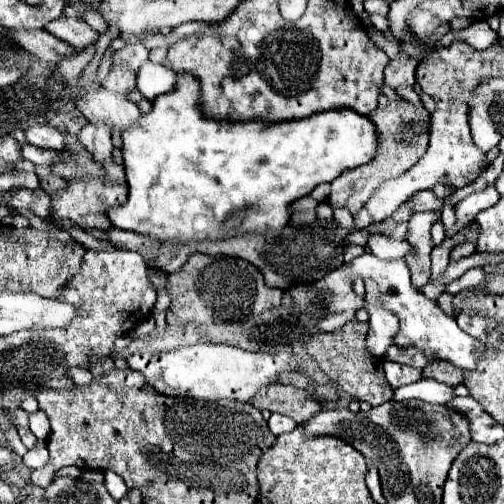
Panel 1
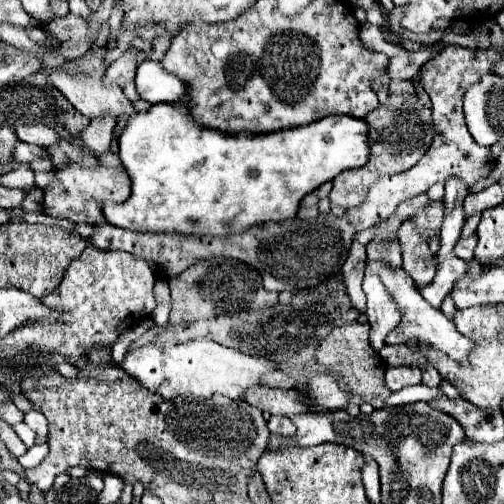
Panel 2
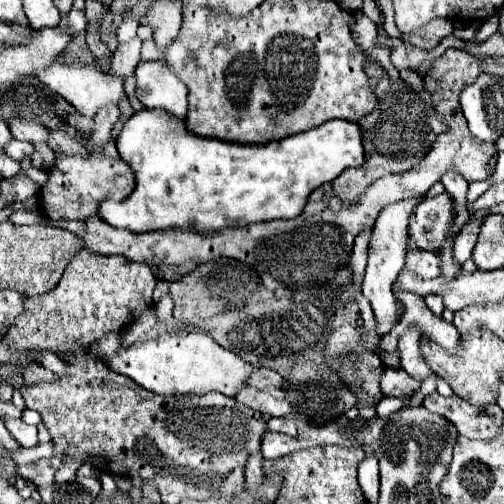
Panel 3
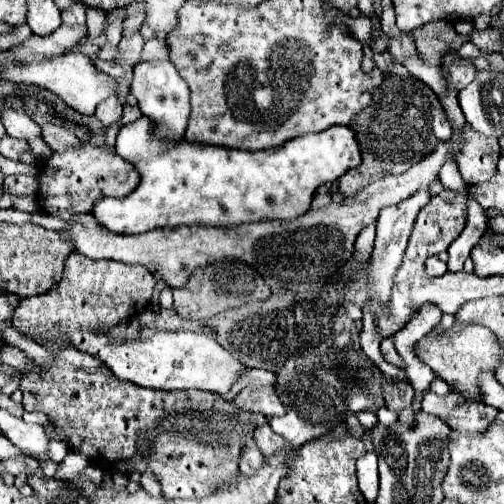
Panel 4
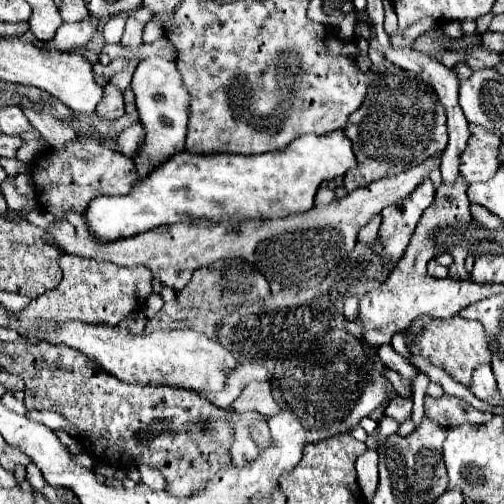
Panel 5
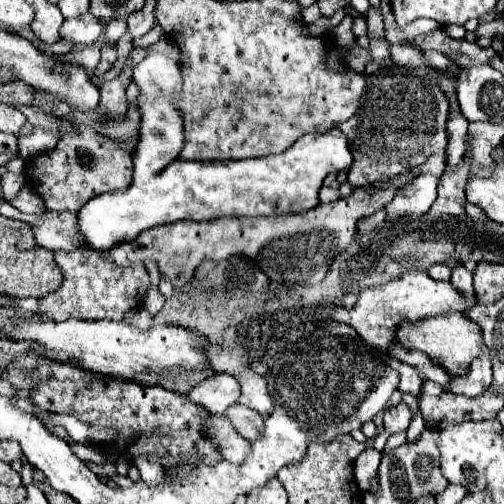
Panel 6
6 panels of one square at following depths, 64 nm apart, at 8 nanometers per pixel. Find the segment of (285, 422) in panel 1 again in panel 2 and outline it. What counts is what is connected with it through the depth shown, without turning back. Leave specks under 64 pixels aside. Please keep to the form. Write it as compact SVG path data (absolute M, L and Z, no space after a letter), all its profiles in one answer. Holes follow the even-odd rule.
M271 416L270 420L268 420L268 428L270 428L270 432L272 434L286 434L286 436L290 436L290 434L296 433L296 426L292 426L294 423L291 420L288 420L288 417L284 416Z

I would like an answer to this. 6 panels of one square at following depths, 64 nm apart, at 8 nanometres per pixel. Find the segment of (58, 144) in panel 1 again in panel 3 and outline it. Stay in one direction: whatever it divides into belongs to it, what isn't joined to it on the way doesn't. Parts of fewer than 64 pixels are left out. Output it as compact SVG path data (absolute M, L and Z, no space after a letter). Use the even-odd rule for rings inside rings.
M12 118L8 120L8 128L16 140L26 140L26 142L46 142L48 140L48 130L36 122Z

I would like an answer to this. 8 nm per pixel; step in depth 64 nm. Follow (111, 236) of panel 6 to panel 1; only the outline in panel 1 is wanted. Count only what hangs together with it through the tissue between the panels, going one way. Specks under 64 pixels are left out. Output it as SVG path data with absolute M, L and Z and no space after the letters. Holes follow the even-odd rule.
M186 72L178 74L176 90L154 100L152 110L142 114L138 124L122 132L122 156L128 178L130 196L122 206L108 208L106 216L112 226L140 232L156 240L206 240L224 238L236 232L244 232L244 224L252 222L252 232L264 232L268 228L280 230L290 220L290 204L310 194L318 184L332 182L344 170L368 164L376 156L376 128L366 116L358 116L352 110L320 112L304 120L264 124L264 122L218 122L204 118L198 106L200 84ZM236 214L244 214L240 228L226 228L224 222Z

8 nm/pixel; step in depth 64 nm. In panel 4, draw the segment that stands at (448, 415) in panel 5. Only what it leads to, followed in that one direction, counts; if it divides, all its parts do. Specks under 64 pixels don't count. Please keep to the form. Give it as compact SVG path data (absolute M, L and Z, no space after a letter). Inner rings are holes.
M428 392L422 400L422 410L432 416L438 416L452 430L472 432L472 434L484 432L498 414L496 408L468 402L460 394L454 394L454 392L446 396L436 396Z

